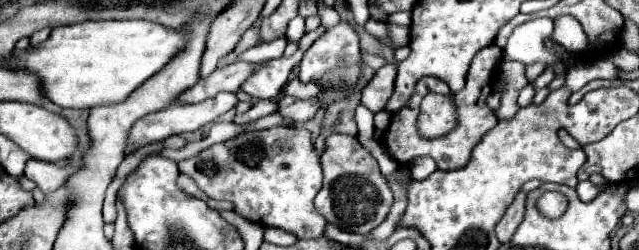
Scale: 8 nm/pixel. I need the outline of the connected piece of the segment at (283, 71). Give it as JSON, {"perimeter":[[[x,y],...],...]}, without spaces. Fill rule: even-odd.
{"perimeter":[[[297,51],[291,59],[281,59],[281,61],[267,61],[265,65],[261,65],[255,75],[251,75],[245,83],[243,83],[243,91],[249,93],[255,99],[275,99],[281,89],[287,85],[289,81],[289,73],[291,69],[301,61],[305,51]]]}

